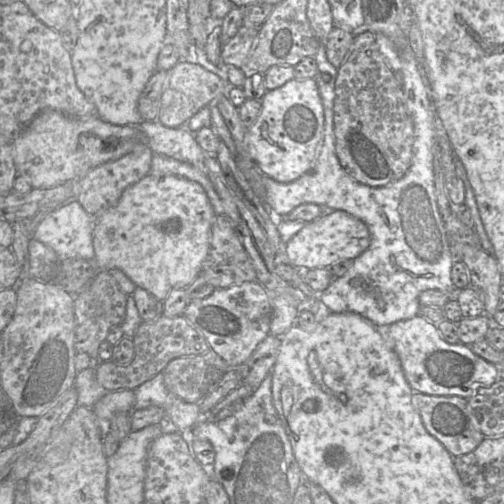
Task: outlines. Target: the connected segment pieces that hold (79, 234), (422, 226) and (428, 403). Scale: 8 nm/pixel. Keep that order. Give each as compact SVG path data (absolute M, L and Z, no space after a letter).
M72 199L50 211L32 236L53 249L60 259L94 261L93 218L77 200Z
M375 34L375 37L387 65L402 77L402 89L414 124L414 155L408 172L387 186L370 187L357 182L342 168L336 155L333 121L338 71L327 58L325 43L320 43L314 56L318 67L314 79L323 105L324 128L313 165L290 183L280 183L265 176L263 187L264 202L277 219L302 204L313 203L322 206L326 212L345 211L367 225L371 235L367 250L353 260L345 275L334 278L319 295L332 313L355 313L380 327L419 315L419 296L425 290L456 293L460 290L455 289L452 282L454 258L436 200L434 145L437 128L432 96L411 46L401 52L385 35Z
M414 392L413 403L428 433L434 436L452 457L472 452L485 438L479 430L478 421L473 414L473 409L469 406L468 399L464 397Z

